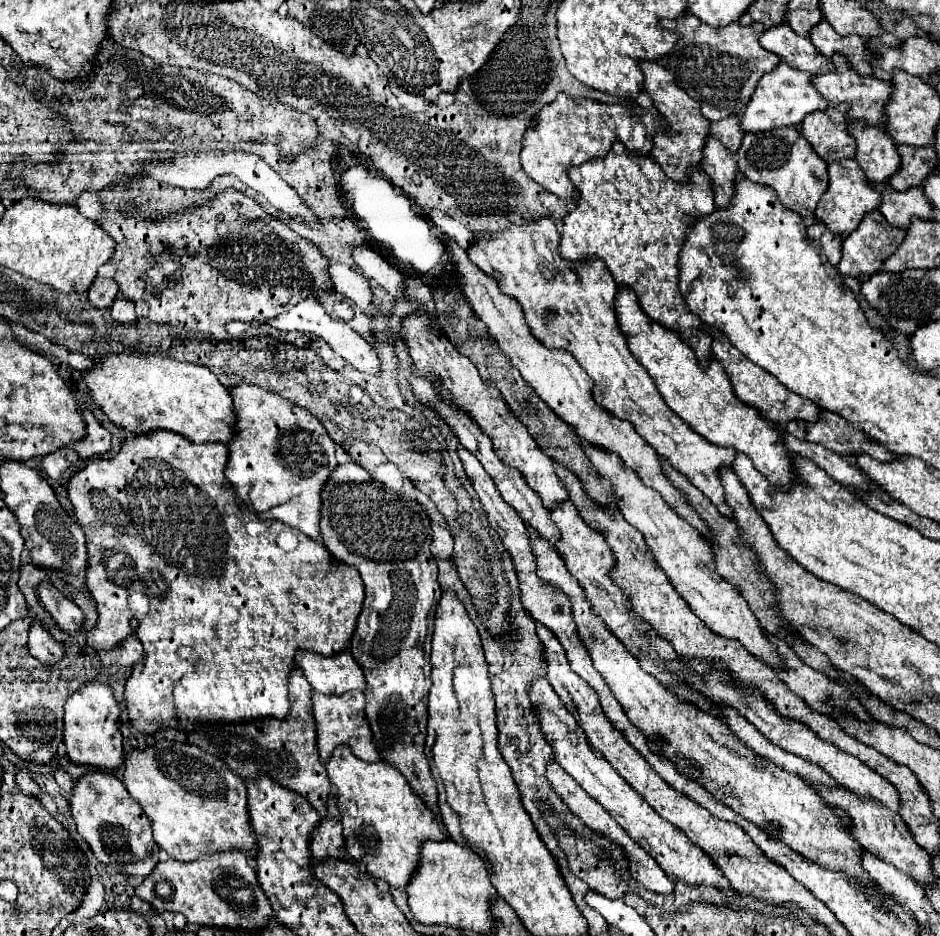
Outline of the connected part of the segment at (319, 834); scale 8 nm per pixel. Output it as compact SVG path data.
M328 796L328 814L320 820L320 824L310 834L310 850L314 858L340 858L340 848L344 844L340 830L340 814L336 810L336 798Z

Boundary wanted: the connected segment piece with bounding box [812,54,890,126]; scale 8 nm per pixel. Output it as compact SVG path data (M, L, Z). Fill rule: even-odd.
M834 54L830 58L830 62L834 64L834 72L830 74L820 74L814 76L812 84L814 88L822 94L822 98L828 102L828 106L838 106L838 104L848 104L848 112L846 118L850 120L864 120L866 124L880 124L884 122L884 114L882 114L882 106L888 100L890 94L890 84L884 80L878 80L874 76L858 76L850 64L846 64L846 58L840 54Z

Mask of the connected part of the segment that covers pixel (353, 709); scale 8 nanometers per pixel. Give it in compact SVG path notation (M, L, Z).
M312 692L312 716L316 720L316 746L320 760L326 762L332 750L338 744L348 744L356 758L364 762L376 762L376 750L372 746L372 730L364 718L364 694L362 692L346 692L342 696L326 696L320 692Z

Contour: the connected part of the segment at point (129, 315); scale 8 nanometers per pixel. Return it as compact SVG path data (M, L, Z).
M114 300L114 304L110 306L110 314L116 322L132 322L136 318L134 314L134 304L130 300Z

